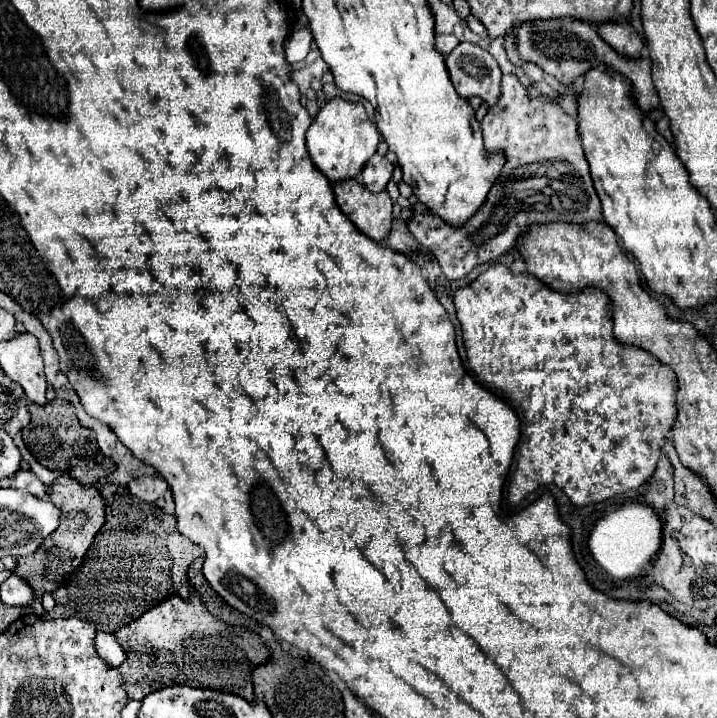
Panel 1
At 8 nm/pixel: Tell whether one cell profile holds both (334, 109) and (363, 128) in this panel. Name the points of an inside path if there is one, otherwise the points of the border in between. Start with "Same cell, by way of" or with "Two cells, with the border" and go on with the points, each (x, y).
Same cell, by way of (334, 121), (347, 126)

